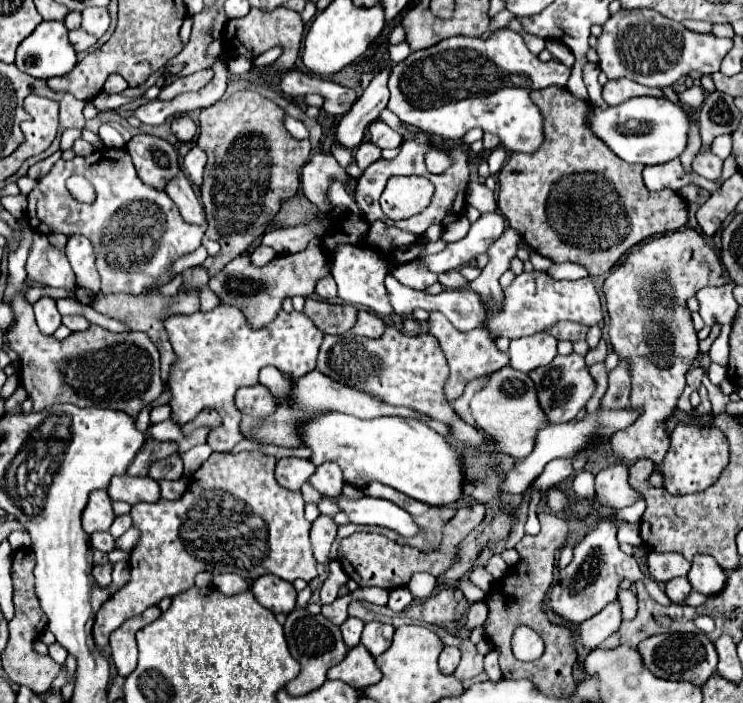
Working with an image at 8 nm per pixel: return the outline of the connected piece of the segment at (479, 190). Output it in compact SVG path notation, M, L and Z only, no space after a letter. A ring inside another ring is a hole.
M469 181L467 185L467 204L479 208L481 213L494 212L497 210L497 201L494 192L484 184L477 181Z

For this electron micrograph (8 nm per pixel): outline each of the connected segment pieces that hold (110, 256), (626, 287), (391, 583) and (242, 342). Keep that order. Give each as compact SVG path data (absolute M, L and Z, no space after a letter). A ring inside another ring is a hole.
M103 148L95 150L89 156L75 156L73 160L57 160L47 176L43 176L37 186L27 196L27 220L29 226L39 234L53 234L67 230L69 234L83 234L87 236L97 252L97 270L101 274L101 294L109 292L127 292L127 294L143 294L145 288L159 280L169 280L169 268L171 264L183 256L193 252L201 246L201 238L205 234L205 228L199 224L187 224L173 200L163 190L155 190L153 186L147 186L137 176L131 156L125 148ZM73 174L85 174L87 180L93 182L97 188L97 200L93 204L77 204L73 196L69 196L69 190L65 188L65 182Z
M693 228L675 230L637 246L603 282L611 316L609 338L619 360L629 364L631 406L643 410L635 424L613 436L615 460L649 458L659 464L665 458L669 436L663 424L675 410L677 398L685 388L685 374L699 354L687 300L705 286L725 284L719 256Z
M483 504L457 508L453 520L449 520L443 528L443 540L441 540L439 548L431 550L431 552L421 552L421 550L411 548L411 546L401 546L383 534L357 532L357 534L351 534L339 542L337 560L343 566L343 570L347 572L347 576L353 578L361 588L363 586L381 586L381 588L391 590L391 588L407 586L415 572L427 572L427 574L439 578L457 562L459 544L467 538L469 532L475 530L475 526L479 526L483 522L483 518L485 518Z
M219 304L217 308L209 310L209 312L195 312L195 314L173 314L167 316L163 320L163 326L169 334L169 342L173 344L173 350L177 354L177 364L173 366L173 376L169 378L169 390L173 392L173 400L169 402L173 408L171 418L177 420L179 424L185 424L189 420L193 420L203 408L215 408L221 418L223 424L213 430L207 438L207 444L215 450L215 452L229 452L239 440L243 440L241 436L241 412L235 406L235 392L243 386L255 386L257 384L257 374L263 366L275 366L277 370L281 370L285 376L289 376L291 380L299 380L301 376L309 374L311 370L315 370L317 366L317 352L323 340L323 332L311 324L311 320L303 314L303 312L285 312L281 310L277 314L277 318L273 322L269 322L267 326L253 330L245 316L237 314L235 306L229 304Z

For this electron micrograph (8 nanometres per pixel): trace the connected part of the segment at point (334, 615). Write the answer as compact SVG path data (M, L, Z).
M339 596L333 604L329 604L329 606L323 606L323 616L327 618L327 620L331 620L333 624L343 624L345 620L347 620L347 606L349 606L349 602L351 602L351 596Z

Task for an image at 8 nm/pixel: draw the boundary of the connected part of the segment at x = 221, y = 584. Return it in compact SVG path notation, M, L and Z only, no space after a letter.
M219 574L219 576L213 578L213 586L215 586L219 592L227 594L227 596L239 594L239 592L247 590L245 580L243 580L241 576L237 576L237 574Z

